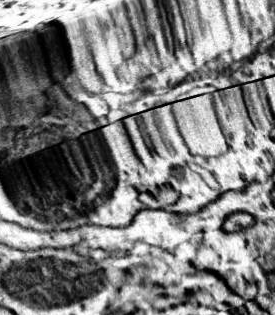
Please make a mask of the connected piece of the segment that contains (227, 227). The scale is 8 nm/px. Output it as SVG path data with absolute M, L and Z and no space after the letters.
M233 213L233 215L229 215L229 217L223 221L221 229L233 233L233 231L239 231L241 227L249 227L253 221L255 221L255 219L253 219L251 215L247 215L247 213Z

